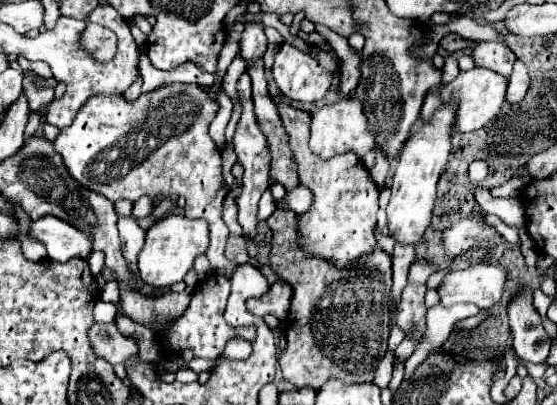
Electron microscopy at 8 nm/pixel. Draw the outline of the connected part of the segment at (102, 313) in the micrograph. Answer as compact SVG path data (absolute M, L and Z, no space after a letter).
M101 301L95 305L95 311L93 311L93 317L97 323L111 323L115 321L115 313L117 313L117 307L113 303L107 303L107 301Z

